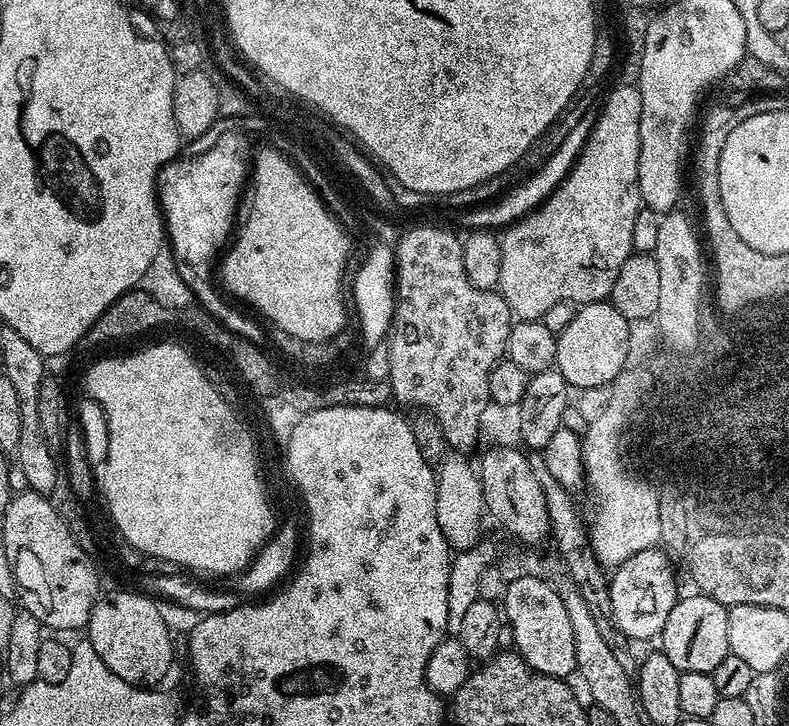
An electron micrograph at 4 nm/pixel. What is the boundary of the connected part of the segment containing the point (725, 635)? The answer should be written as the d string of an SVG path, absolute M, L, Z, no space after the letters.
M703 594L696 596L681 595L676 605L670 610L670 616L666 620L665 628L658 637L659 647L674 662L674 666L680 672L711 672L716 669L722 658L730 655L728 617L729 605L722 602L714 602L714 598Z

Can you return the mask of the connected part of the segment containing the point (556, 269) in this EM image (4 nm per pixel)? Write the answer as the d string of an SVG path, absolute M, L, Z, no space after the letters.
M617 83L618 86L609 94L603 97L599 105L597 121L594 122L593 129L590 130L589 138L584 144L579 156L573 162L572 168L565 178L553 192L537 205L527 216L521 217L513 224L503 229L500 236L500 249L502 250L502 274L498 291L508 303L508 308L512 311L516 320L543 320L544 315L552 306L558 303L568 303L573 306L583 306L586 304L598 304L607 301L612 294L614 278L618 278L618 270L622 262L626 262L628 256L633 255L632 243L634 242L634 218L642 211L642 201L640 199L640 187L638 186L638 150L640 149L640 123L642 122L642 94L636 84Z

